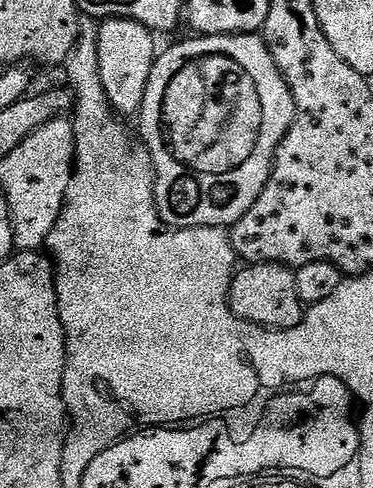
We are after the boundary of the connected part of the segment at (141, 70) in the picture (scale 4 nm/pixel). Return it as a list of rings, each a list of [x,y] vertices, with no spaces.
[[[106,19],[99,26],[99,77],[118,116],[136,116],[143,105],[147,81],[159,54],[154,32],[134,19]]]

